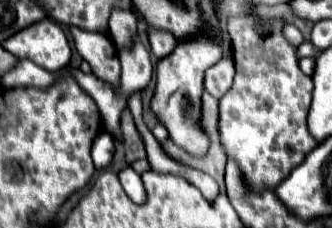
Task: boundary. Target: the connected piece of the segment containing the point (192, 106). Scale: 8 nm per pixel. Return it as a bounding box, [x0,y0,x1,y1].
[151,40,221,156]

